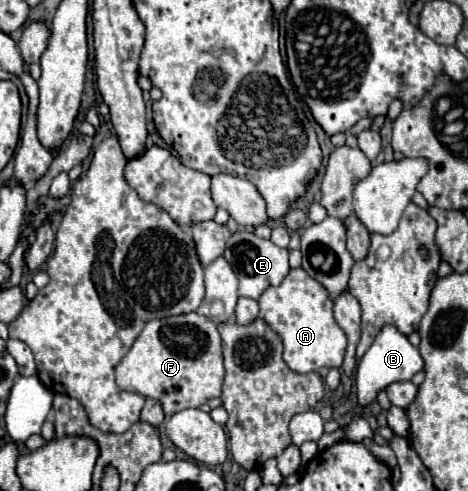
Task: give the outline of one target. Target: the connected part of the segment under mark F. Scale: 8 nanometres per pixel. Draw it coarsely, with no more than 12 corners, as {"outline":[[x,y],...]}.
{"outline":[[197,312],[151,320],[117,386],[165,416],[221,396],[217,326]]}

